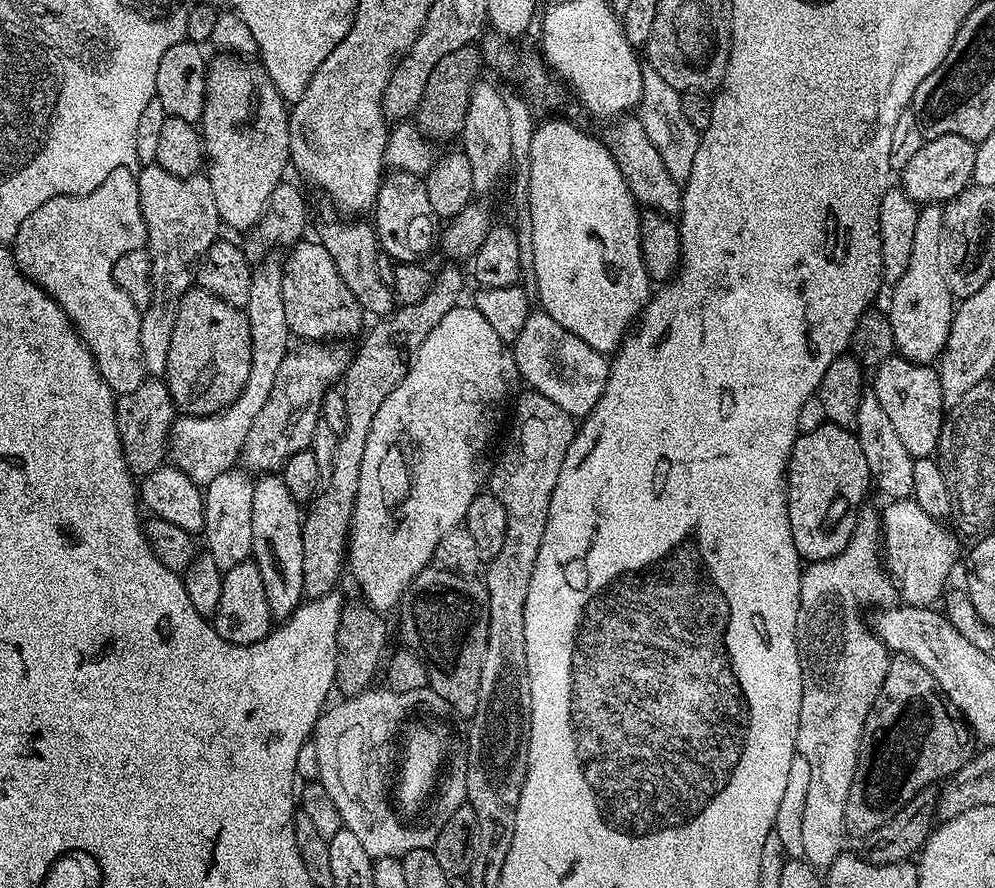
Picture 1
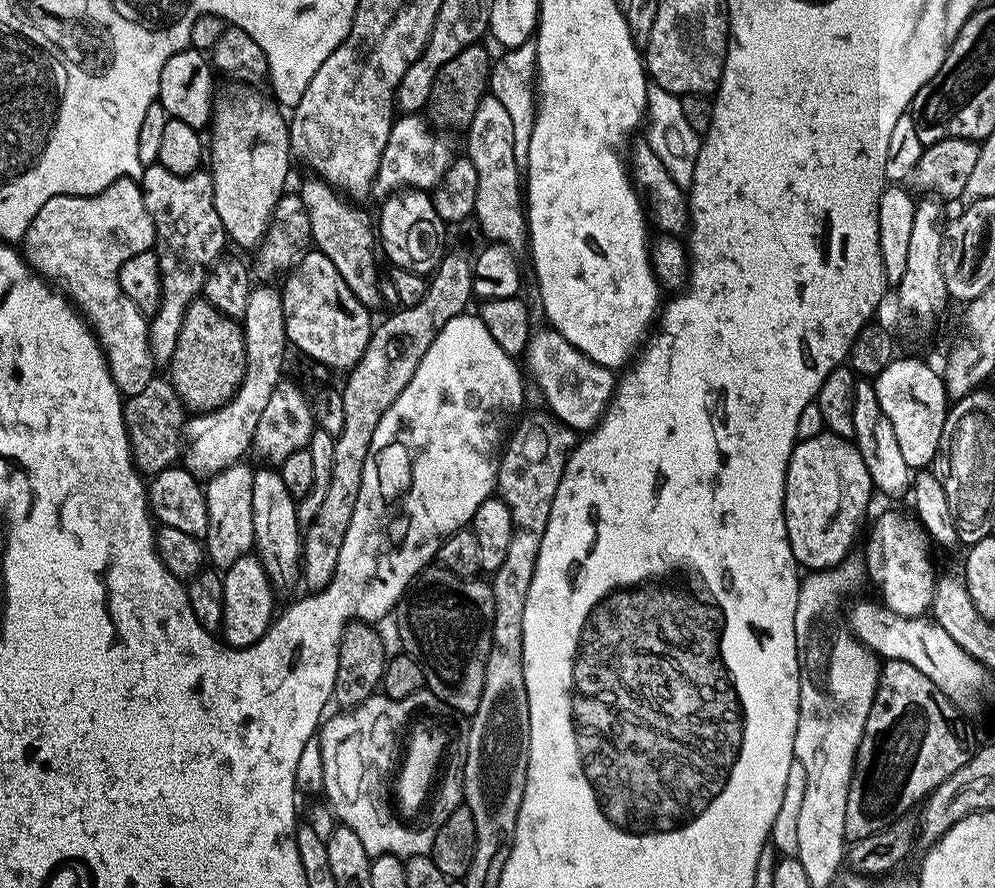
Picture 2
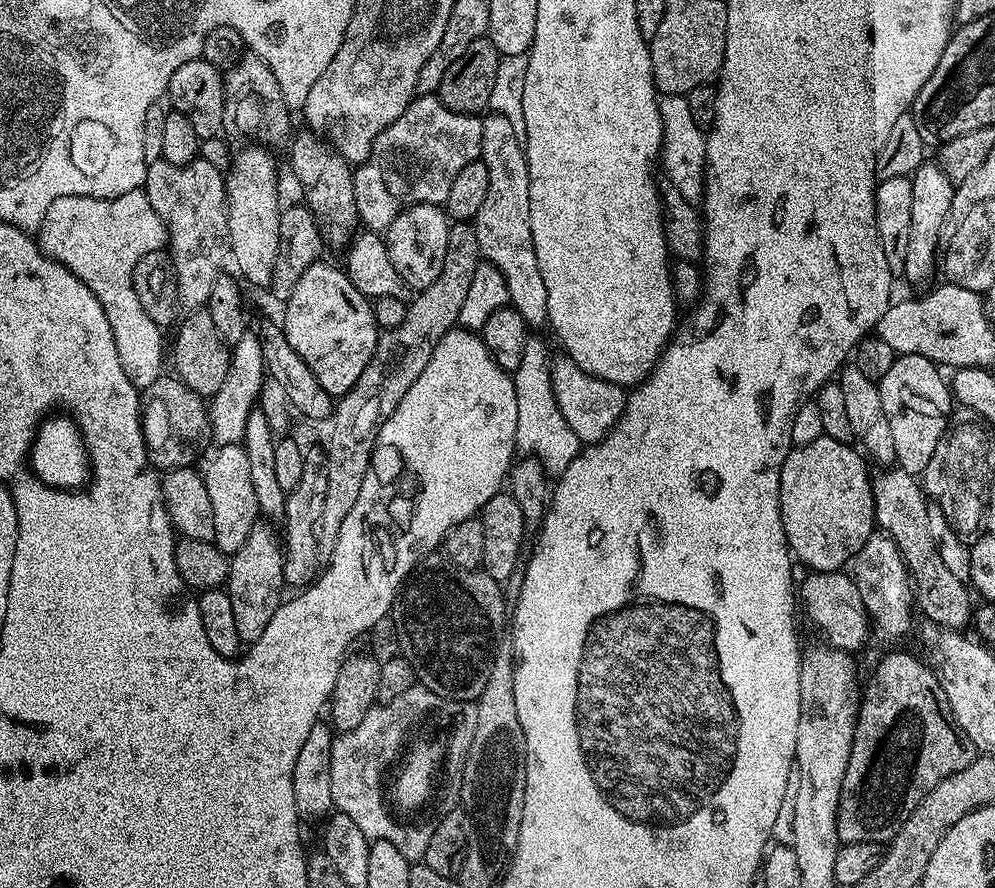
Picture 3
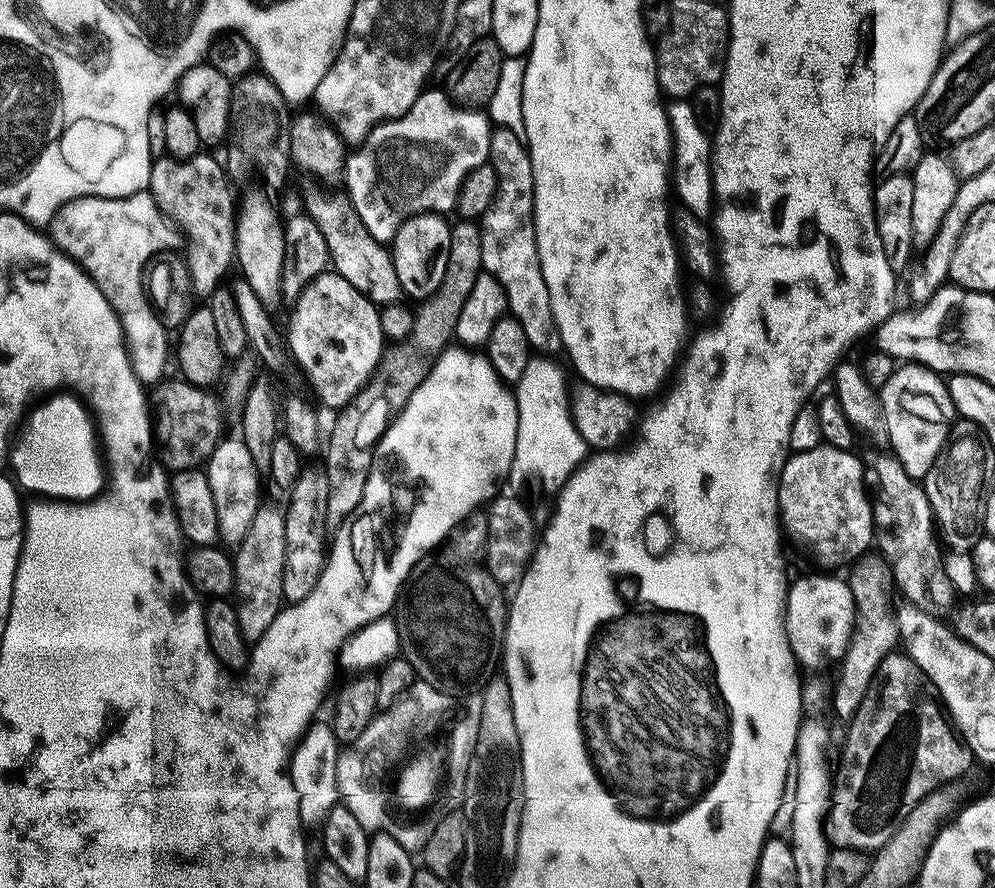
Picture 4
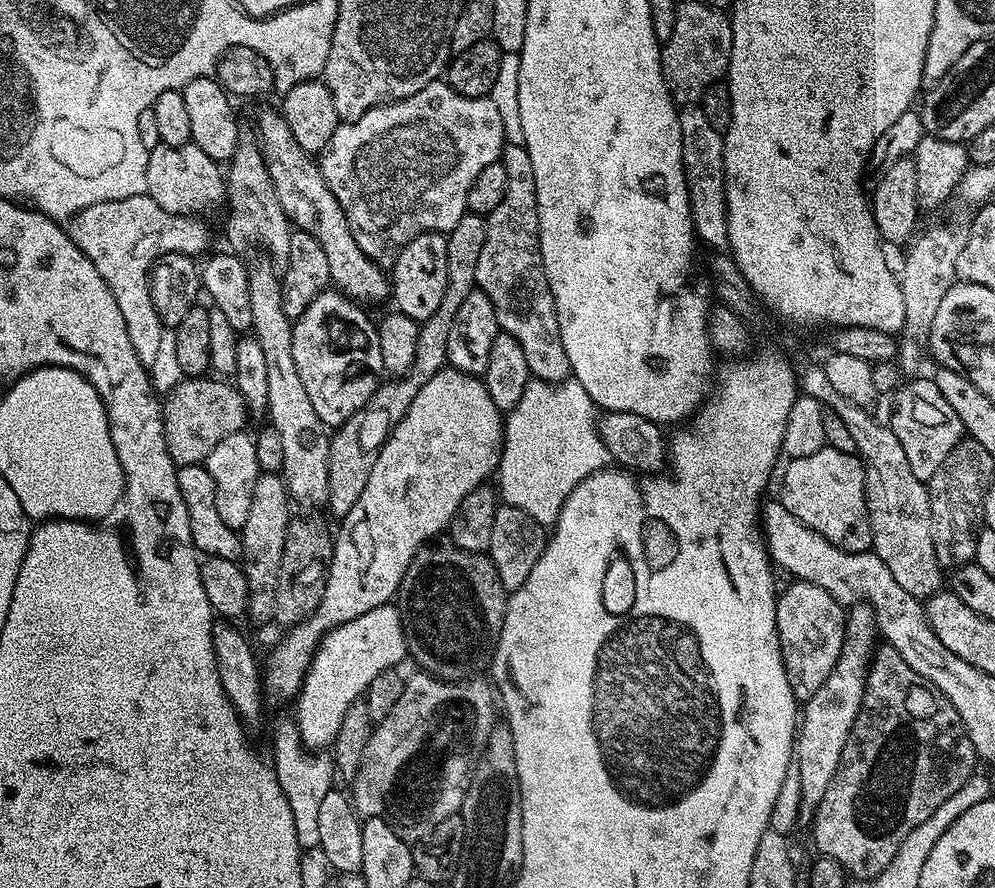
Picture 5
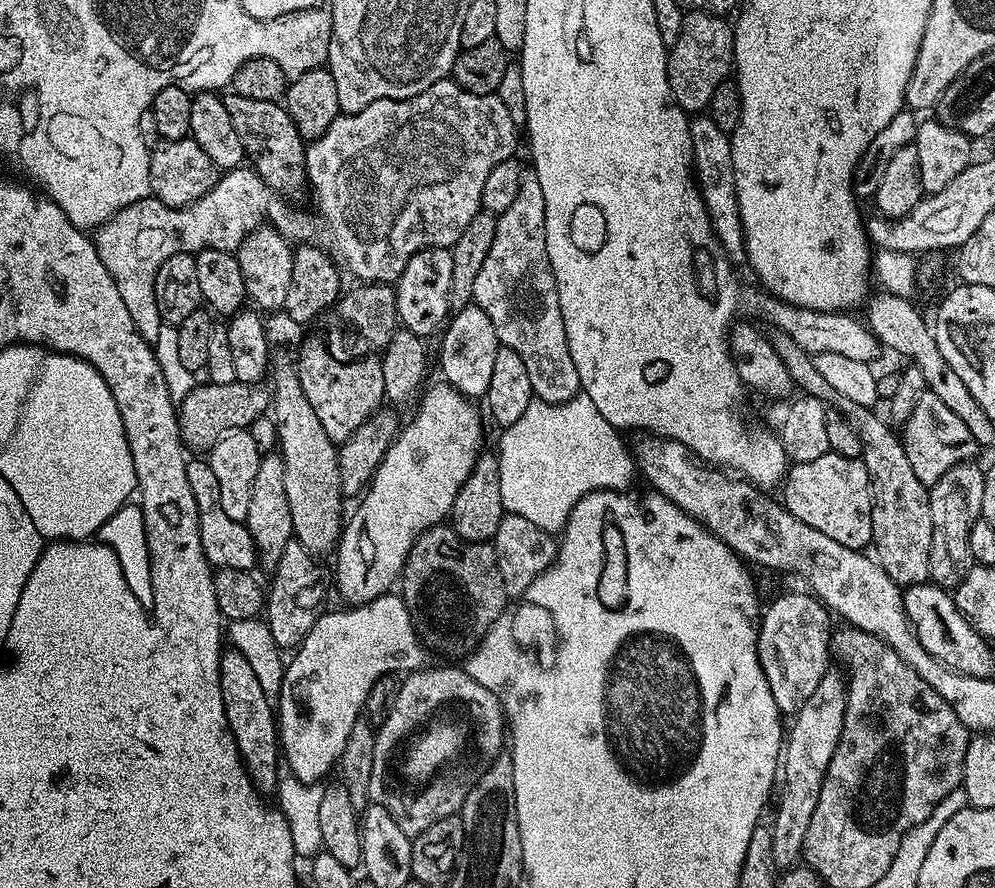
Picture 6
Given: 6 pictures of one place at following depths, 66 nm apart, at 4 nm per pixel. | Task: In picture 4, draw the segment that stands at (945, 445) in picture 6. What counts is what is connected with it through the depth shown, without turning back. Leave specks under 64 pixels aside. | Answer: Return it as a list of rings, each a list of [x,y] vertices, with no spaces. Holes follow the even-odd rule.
[[[904,362],[897,367],[894,374],[886,381],[886,386],[878,390],[880,405],[884,411],[884,430],[886,441],[893,455],[896,455],[898,462],[902,462],[902,470],[910,474],[910,478],[923,481],[924,475],[934,466],[938,454],[944,449],[952,435],[952,425],[957,419],[958,413],[954,402],[948,393],[948,386],[945,377],[941,373],[932,371],[917,362]]]

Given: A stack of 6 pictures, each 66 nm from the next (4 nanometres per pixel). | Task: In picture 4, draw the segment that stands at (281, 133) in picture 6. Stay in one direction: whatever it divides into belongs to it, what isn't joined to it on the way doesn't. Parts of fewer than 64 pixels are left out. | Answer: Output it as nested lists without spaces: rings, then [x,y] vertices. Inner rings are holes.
[[[312,184],[304,192],[303,211],[312,219],[314,226],[322,230],[322,238],[326,238],[326,250],[331,267],[372,304],[383,306],[397,303],[402,293],[391,251],[369,236],[362,218],[358,218],[358,210],[354,210],[347,191],[339,191],[327,192],[326,189]]]

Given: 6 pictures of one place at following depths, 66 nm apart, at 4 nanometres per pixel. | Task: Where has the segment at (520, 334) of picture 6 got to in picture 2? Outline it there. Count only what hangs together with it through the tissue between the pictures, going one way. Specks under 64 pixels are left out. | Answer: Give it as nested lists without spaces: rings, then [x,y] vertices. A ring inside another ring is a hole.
[[[491,94],[484,95],[474,110],[474,118],[466,129],[468,152],[466,158],[474,162],[478,170],[478,202],[474,220],[480,223],[485,241],[504,244],[511,250],[526,244],[528,240],[528,217],[526,215],[526,192],[522,187],[522,171],[514,162],[513,122],[509,112]]]

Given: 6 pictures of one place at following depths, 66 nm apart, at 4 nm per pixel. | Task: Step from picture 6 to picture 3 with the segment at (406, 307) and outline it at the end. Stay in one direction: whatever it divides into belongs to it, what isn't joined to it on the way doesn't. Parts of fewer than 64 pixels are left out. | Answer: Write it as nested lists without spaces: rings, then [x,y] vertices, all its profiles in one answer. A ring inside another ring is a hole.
[[[412,204],[409,208],[403,208],[398,218],[394,218],[386,230],[386,243],[390,262],[394,262],[394,270],[402,274],[405,289],[422,290],[438,278],[442,261],[446,258],[449,227],[449,217],[435,204]]]

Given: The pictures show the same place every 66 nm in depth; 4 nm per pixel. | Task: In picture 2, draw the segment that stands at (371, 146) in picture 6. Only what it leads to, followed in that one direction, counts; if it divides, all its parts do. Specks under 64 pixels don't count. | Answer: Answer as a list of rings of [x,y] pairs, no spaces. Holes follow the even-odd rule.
[[[404,114],[393,123],[374,181],[374,192],[380,195],[380,198],[387,198],[401,190],[431,190],[452,163],[454,153],[448,149],[447,142],[435,132],[437,129],[422,117],[420,114]],[[135,179],[116,180],[106,190],[93,196],[55,196],[34,214],[30,226],[22,241],[22,255],[31,267],[49,281],[61,280],[63,291],[79,306],[86,315],[101,347],[108,357],[108,368],[112,377],[119,376],[153,376],[158,372],[156,360],[152,357],[152,346],[148,341],[149,317],[143,316],[126,298],[120,285],[120,267],[126,258],[134,254],[149,251],[155,245],[156,231],[154,222],[146,210],[144,194]]]

